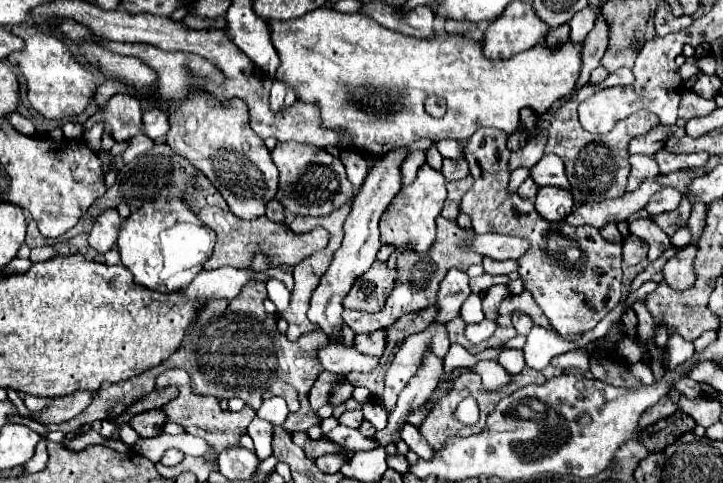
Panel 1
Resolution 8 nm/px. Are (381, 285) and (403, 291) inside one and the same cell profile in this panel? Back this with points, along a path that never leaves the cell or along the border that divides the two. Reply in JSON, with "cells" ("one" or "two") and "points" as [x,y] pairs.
{"cells":"two","points":[[344,309],[367,313],[380,312],[389,293],[392,293],[393,285],[396,285],[398,275],[396,268]]}

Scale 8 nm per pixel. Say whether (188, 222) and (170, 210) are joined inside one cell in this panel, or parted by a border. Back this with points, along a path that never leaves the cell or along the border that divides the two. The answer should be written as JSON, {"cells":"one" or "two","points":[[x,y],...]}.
{"cells":"one","points":[[181,211]]}

